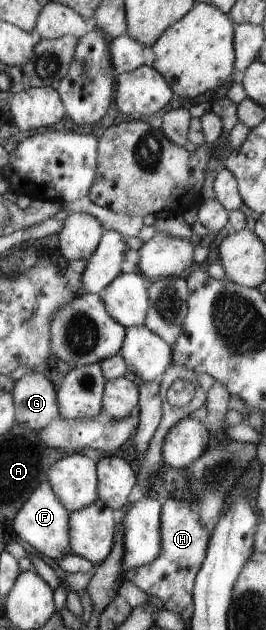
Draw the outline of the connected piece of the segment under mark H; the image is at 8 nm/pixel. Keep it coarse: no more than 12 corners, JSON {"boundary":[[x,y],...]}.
{"boundary":[[161,502],[162,549],[123,579],[188,613],[211,533],[194,505]]}

